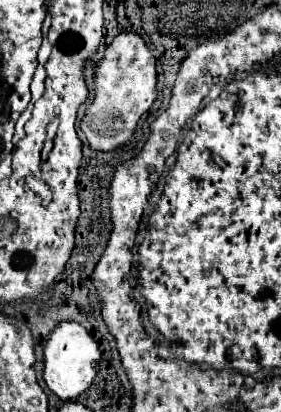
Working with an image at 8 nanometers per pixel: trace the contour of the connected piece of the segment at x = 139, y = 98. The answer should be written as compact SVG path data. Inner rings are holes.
M119 32L113 42L107 44L103 58L95 62L95 68L95 98L81 120L81 130L93 150L111 152L133 138L141 114L147 112L157 98L155 56L139 34Z

